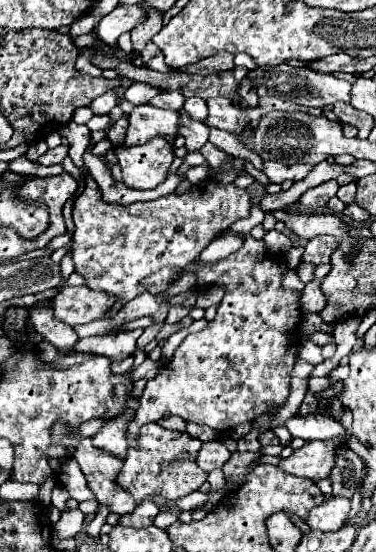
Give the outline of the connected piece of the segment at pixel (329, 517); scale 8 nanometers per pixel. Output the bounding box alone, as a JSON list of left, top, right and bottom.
[306,497,350,531]

